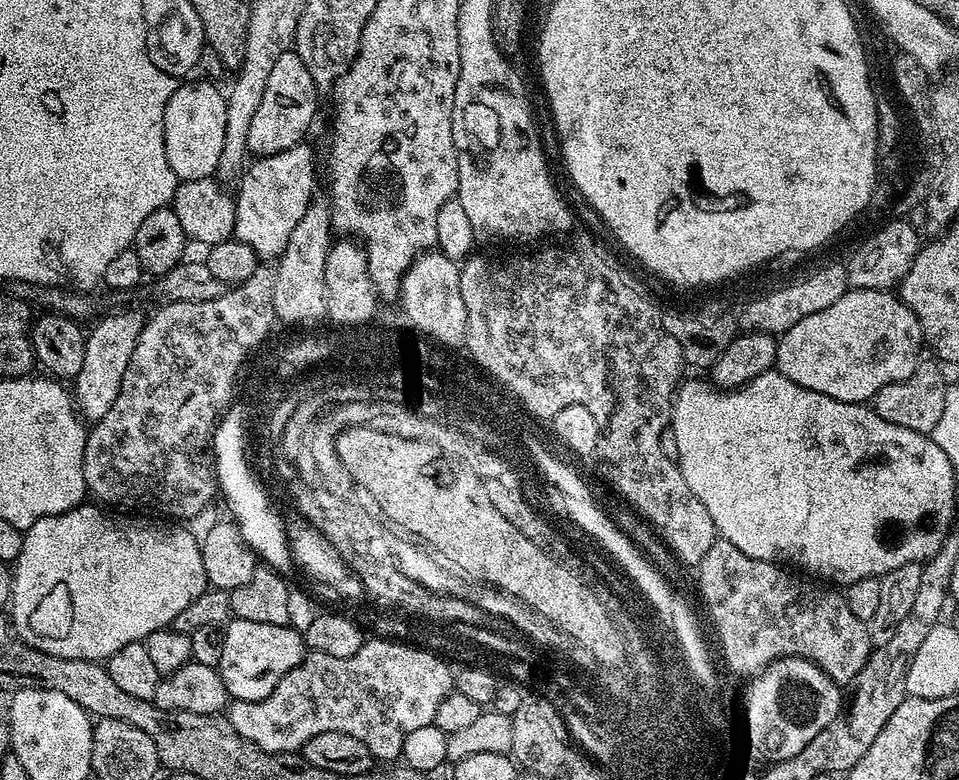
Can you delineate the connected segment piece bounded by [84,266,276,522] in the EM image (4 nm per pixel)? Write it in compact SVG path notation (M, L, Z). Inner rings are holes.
M268 266L257 267L255 274L249 280L241 284L229 287L223 295L211 298L210 301L188 302L170 301L161 303L161 308L156 314L150 316L145 323L144 330L138 340L138 346L134 346L134 354L130 358L130 366L126 368L126 378L122 378L122 390L118 390L118 398L114 398L114 406L101 420L91 425L86 454L84 455L84 477L88 483L88 492L96 495L101 505L117 504L117 509L132 510L128 508L153 508L161 512L161 517L171 518L176 522L189 522L199 511L211 505L218 496L218 481L214 471L214 456L212 442L216 435L216 425L224 418L225 412L233 407L234 397L237 395L232 388L232 379L236 375L237 365L241 357L249 348L253 348L257 340L264 336L265 329L271 320L271 314L275 312L272 301L272 291L276 281L275 271Z

